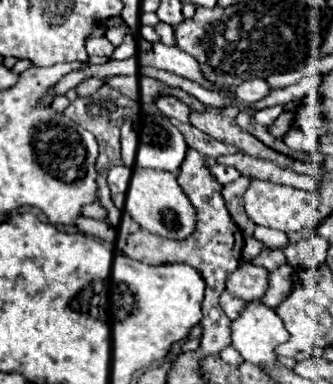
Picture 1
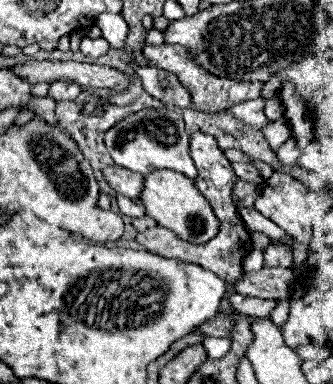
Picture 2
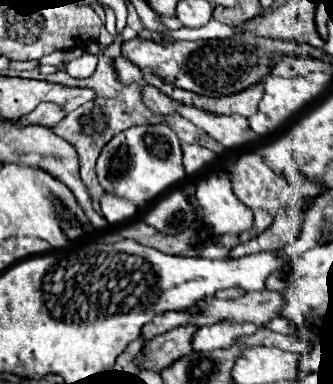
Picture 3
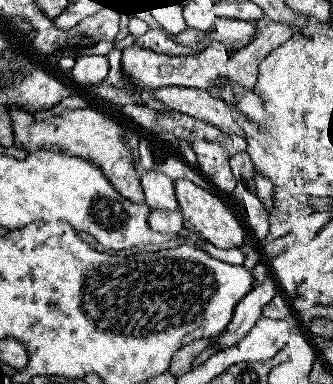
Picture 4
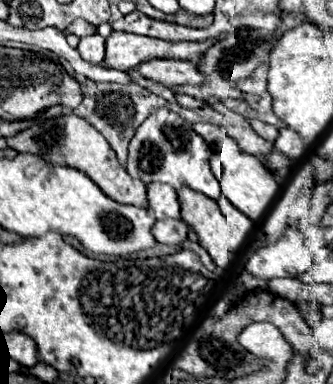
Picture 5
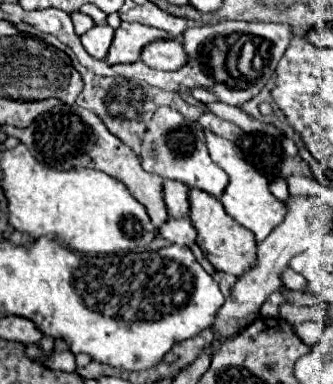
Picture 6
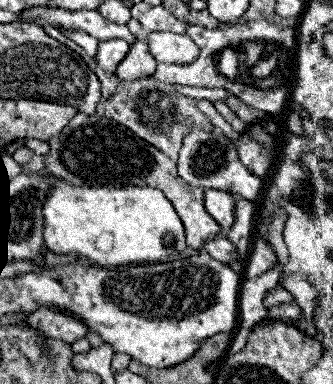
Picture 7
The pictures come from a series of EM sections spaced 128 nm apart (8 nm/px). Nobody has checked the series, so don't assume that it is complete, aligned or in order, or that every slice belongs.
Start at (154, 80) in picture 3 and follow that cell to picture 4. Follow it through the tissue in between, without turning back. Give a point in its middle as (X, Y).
(243, 65)

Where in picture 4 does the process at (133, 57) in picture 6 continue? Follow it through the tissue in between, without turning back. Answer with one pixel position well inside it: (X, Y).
(219, 61)

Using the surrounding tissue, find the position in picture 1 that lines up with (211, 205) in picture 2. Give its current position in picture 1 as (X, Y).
(201, 204)

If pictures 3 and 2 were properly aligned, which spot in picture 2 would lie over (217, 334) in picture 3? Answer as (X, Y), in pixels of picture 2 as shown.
(238, 343)

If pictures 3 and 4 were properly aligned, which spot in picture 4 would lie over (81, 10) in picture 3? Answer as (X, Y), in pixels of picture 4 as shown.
(89, 12)

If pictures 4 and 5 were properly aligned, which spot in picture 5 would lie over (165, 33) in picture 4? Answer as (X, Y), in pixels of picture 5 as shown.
(158, 17)

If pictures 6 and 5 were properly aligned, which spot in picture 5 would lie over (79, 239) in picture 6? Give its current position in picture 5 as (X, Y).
(83, 247)

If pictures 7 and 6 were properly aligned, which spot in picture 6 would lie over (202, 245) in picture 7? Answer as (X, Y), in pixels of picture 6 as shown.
(171, 240)

